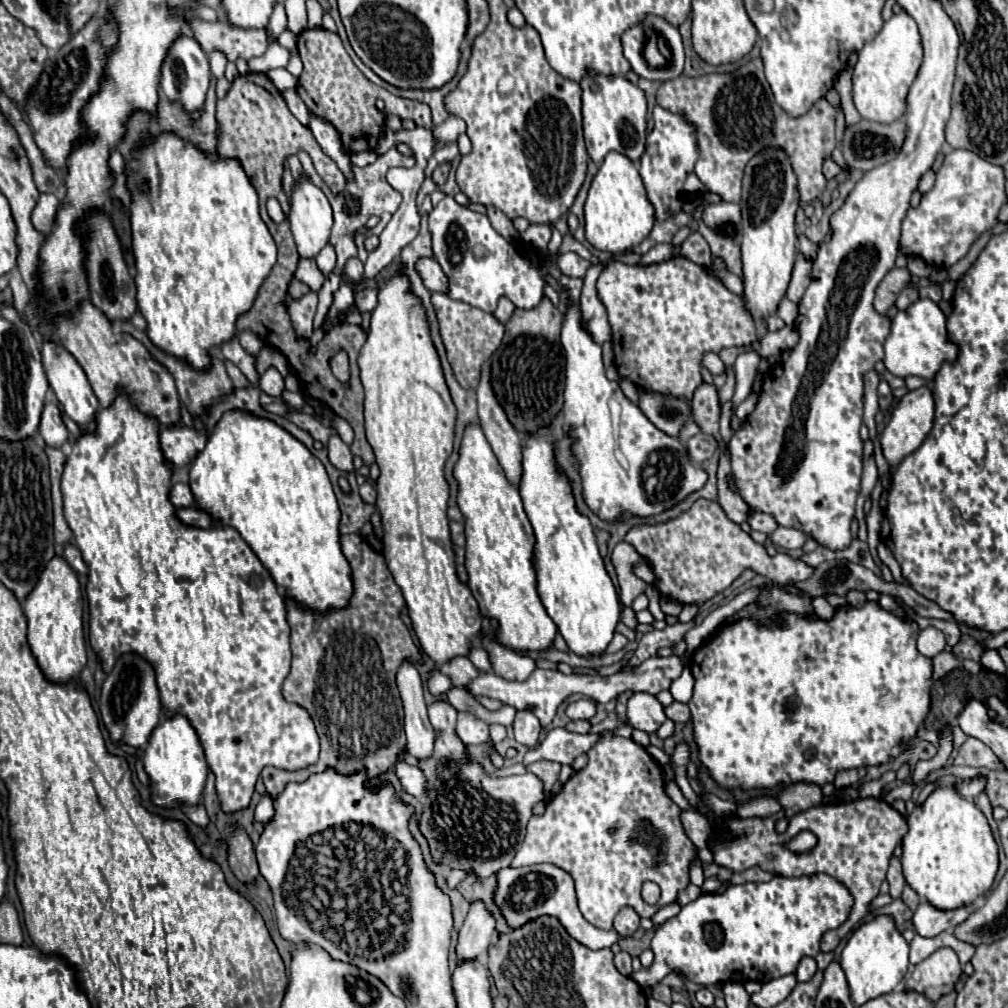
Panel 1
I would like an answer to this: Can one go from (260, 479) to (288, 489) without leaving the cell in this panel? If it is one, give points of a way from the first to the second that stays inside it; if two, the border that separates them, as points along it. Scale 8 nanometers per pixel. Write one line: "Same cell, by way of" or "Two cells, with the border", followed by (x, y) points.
Same cell, by way of (274, 490)

